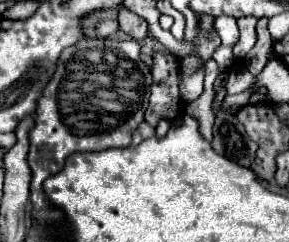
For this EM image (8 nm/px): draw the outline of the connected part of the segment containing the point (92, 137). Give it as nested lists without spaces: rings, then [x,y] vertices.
[[[85,39],[61,53],[57,71],[39,99],[35,127],[29,133],[29,167],[33,171],[31,201],[33,219],[37,223],[43,225],[45,221],[61,219],[59,209],[53,211],[41,187],[49,175],[55,175],[63,167],[67,155],[77,151],[127,147],[131,143],[131,133],[143,121],[149,105],[153,83],[149,65],[139,51],[141,47],[133,39]]]

